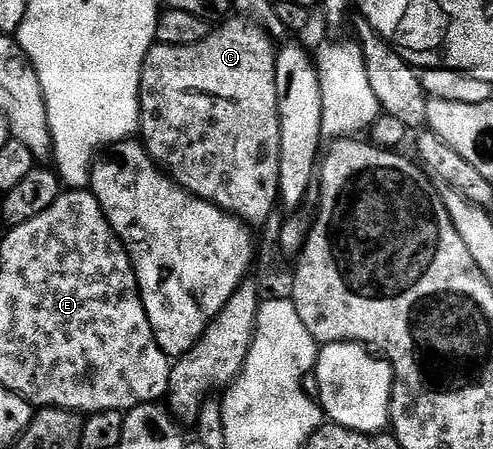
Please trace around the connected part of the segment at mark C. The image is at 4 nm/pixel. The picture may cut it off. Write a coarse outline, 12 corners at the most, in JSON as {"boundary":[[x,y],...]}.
{"boundary":[[276,41],[156,43],[141,140],[251,226],[281,200]]}

